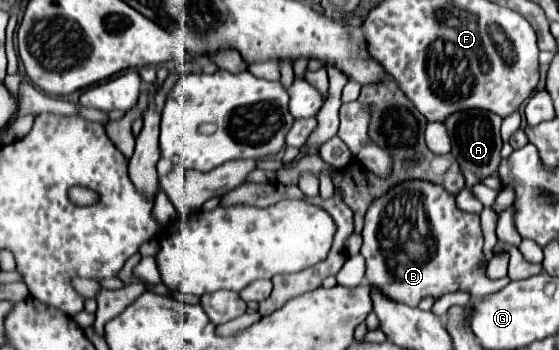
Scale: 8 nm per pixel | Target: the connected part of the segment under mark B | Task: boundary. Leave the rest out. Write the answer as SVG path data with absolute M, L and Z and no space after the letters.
M407 181L379 197L365 215L361 255L367 261L367 283L385 297L417 307L427 295L445 295L465 289L473 297L487 297L509 283L509 277L493 281L479 267L483 257L481 221L475 213L459 211L455 197L441 185Z

